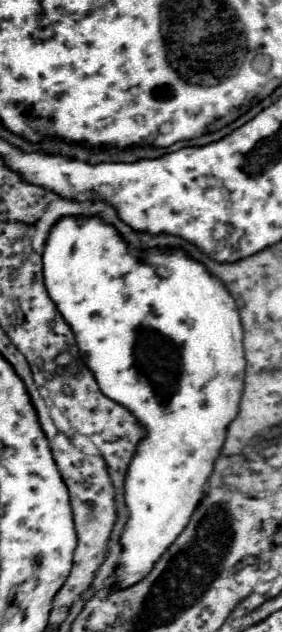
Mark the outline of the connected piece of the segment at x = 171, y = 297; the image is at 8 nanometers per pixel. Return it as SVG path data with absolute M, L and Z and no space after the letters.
M96 216L62 218L52 228L52 232L46 240L46 248L44 248L44 284L48 288L50 298L58 306L60 314L70 324L70 328L76 336L80 356L86 362L86 366L90 368L90 372L94 374L102 394L112 398L120 406L128 408L144 430L144 438L136 444L136 452L128 464L128 472L126 472L126 480L124 480L124 500L126 500L126 508L128 508L128 522L120 536L122 552L120 552L120 560L116 564L114 582L112 582L114 590L124 590L128 586L134 586L138 580L142 580L152 570L156 560L168 550L168 546L186 528L196 504L200 502L200 498L204 494L204 486L214 468L214 460L218 458L220 448L224 444L228 424L238 414L238 404L240 404L240 396L242 396L242 388L244 388L244 366L246 366L244 350L242 350L242 324L240 324L238 308L236 308L234 298L226 290L226 286L220 280L216 280L216 276L212 276L200 262L188 258L186 252L182 252L182 250L174 250L174 252L148 250L140 256L130 256L128 248L124 248L124 240L120 240L120 236L116 236L116 232L112 232L112 228L108 228L108 224L100 224L100 220L96 220Z

